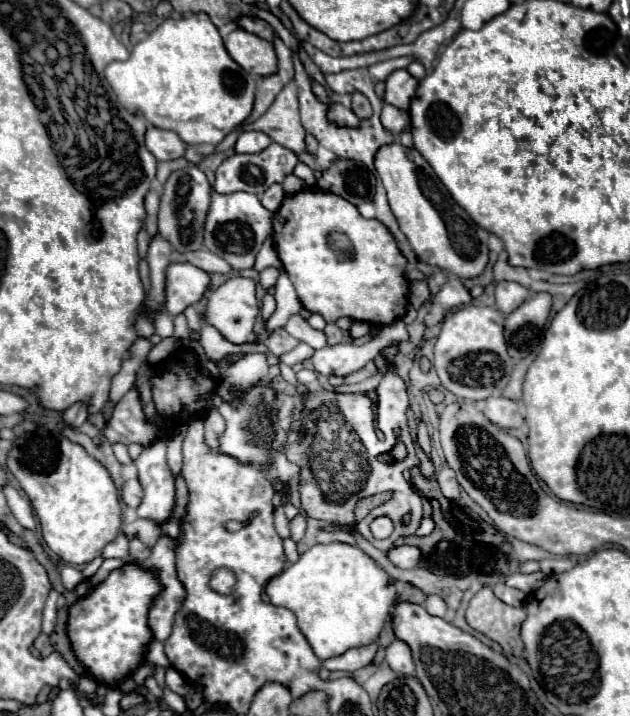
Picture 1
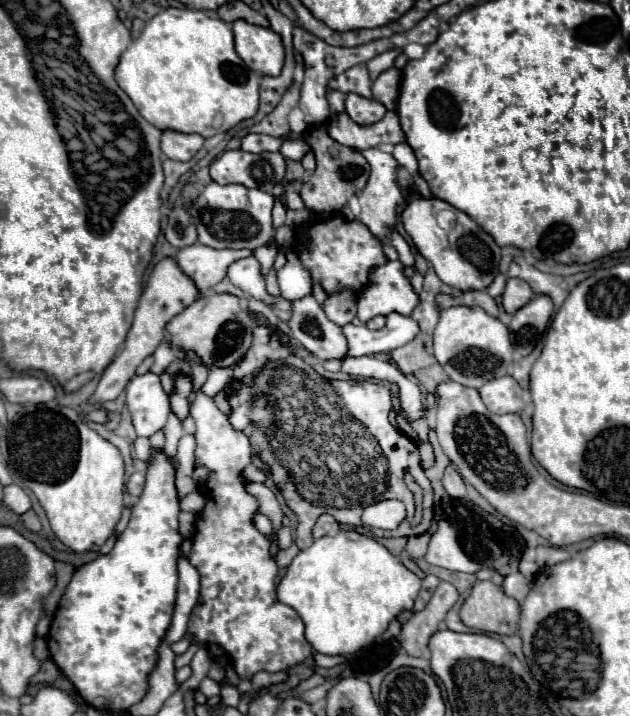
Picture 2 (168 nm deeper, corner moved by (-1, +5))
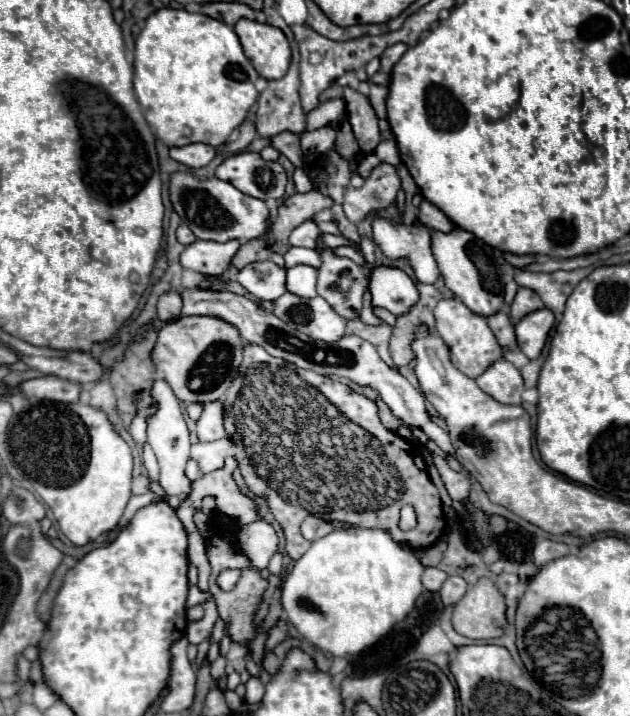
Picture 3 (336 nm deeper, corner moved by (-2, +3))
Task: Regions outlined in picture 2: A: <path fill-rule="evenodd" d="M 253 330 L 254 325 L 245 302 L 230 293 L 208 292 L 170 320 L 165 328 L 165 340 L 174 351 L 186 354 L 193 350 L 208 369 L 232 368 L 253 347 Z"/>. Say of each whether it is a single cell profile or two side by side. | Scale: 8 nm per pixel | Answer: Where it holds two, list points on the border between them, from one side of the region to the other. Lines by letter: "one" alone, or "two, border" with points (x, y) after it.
A: one

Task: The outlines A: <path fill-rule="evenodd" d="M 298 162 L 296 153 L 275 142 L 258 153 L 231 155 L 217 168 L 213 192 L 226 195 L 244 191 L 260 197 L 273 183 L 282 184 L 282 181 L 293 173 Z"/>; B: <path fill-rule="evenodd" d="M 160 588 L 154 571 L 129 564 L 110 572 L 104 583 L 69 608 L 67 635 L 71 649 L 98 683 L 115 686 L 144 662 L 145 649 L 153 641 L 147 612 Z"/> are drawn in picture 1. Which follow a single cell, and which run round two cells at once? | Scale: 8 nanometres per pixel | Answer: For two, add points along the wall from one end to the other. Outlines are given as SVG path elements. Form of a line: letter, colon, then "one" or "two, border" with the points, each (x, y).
A: one
B: one

